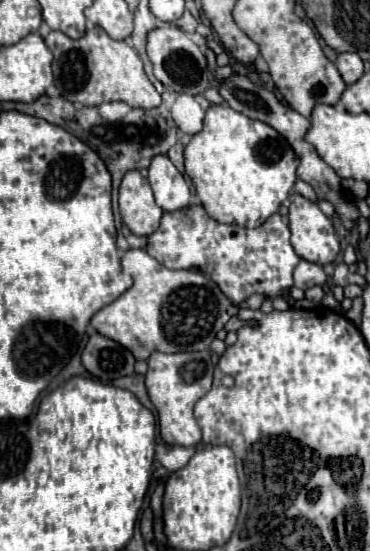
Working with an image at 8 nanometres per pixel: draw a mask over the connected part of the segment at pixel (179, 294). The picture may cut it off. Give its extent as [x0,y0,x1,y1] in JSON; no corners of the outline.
[92,249,238,361]

